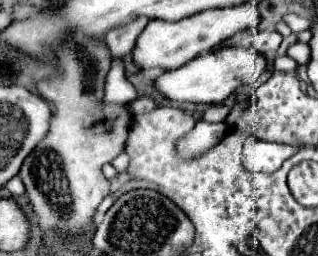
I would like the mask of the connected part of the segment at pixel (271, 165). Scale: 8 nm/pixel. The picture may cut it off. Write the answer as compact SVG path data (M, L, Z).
M250 138L244 144L244 166L252 172L276 172L284 160L288 160L296 150L286 144L274 144L274 142L264 142L258 138Z

